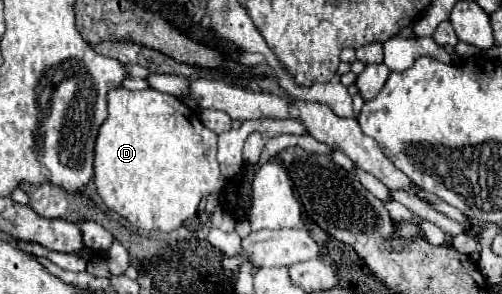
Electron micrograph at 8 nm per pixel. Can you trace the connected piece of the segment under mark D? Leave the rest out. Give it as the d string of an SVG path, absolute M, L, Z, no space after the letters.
M113 89L109 95L109 117L99 129L95 143L95 185L103 203L125 217L131 225L147 231L171 233L179 229L187 219L197 213L201 197L219 191L223 187L223 177L219 173L217 153L217 133L203 127L199 115L189 109L181 99L155 91L129 91Z

